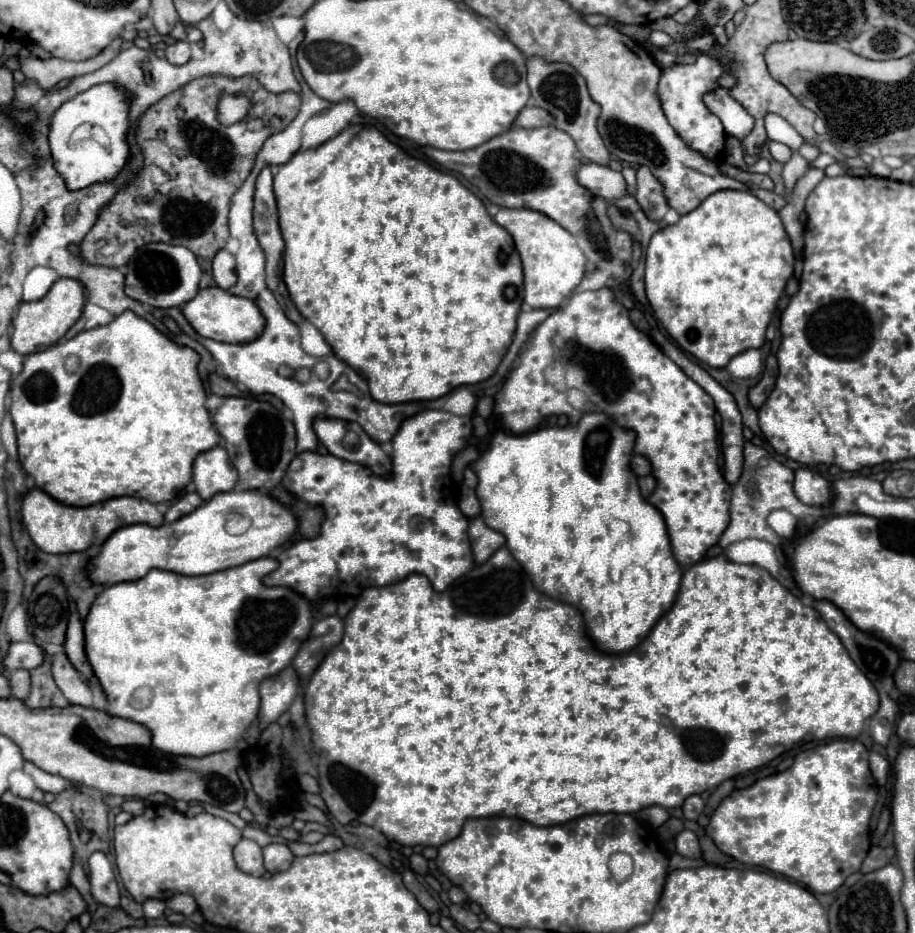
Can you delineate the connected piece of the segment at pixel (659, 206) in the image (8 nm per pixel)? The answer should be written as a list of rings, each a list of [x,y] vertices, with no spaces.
[[[638,167],[636,199],[652,221],[660,221],[668,211],[668,203],[664,199],[664,187],[660,187],[660,181],[650,173],[648,167]]]

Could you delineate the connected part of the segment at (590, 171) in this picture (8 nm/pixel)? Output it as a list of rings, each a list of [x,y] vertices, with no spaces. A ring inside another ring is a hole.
[[[584,163],[576,171],[578,181],[588,187],[594,195],[600,195],[608,201],[620,199],[626,195],[626,181],[622,173],[606,167],[606,165],[596,165],[596,163]]]

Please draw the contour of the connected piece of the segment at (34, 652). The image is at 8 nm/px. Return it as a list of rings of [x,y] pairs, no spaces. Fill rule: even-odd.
[[[30,641],[30,643],[12,643],[10,651],[4,659],[8,669],[34,669],[44,661],[44,649]]]

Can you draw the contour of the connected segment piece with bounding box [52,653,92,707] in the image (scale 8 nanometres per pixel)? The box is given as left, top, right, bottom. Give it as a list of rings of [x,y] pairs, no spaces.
[[[64,653],[56,655],[52,661],[52,675],[64,697],[72,705],[92,707],[92,689],[90,685],[80,677],[80,673],[72,667],[68,657]]]

